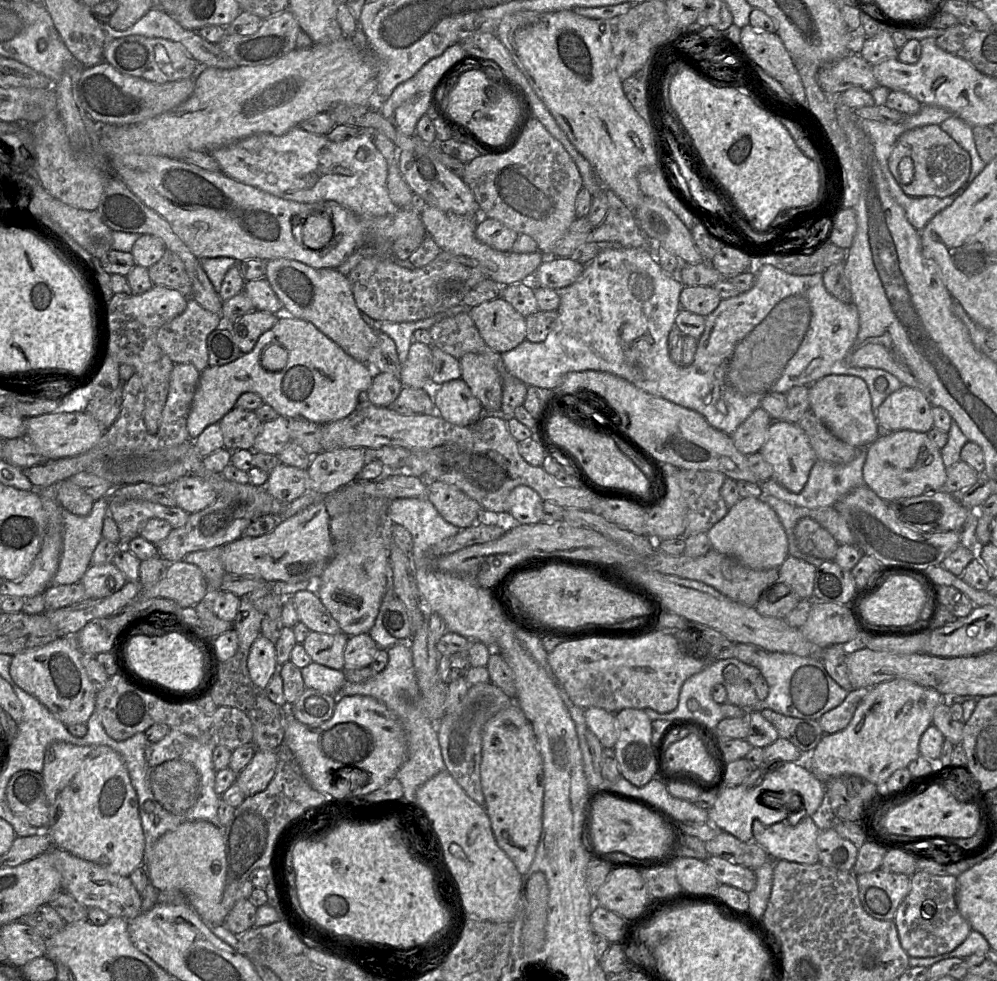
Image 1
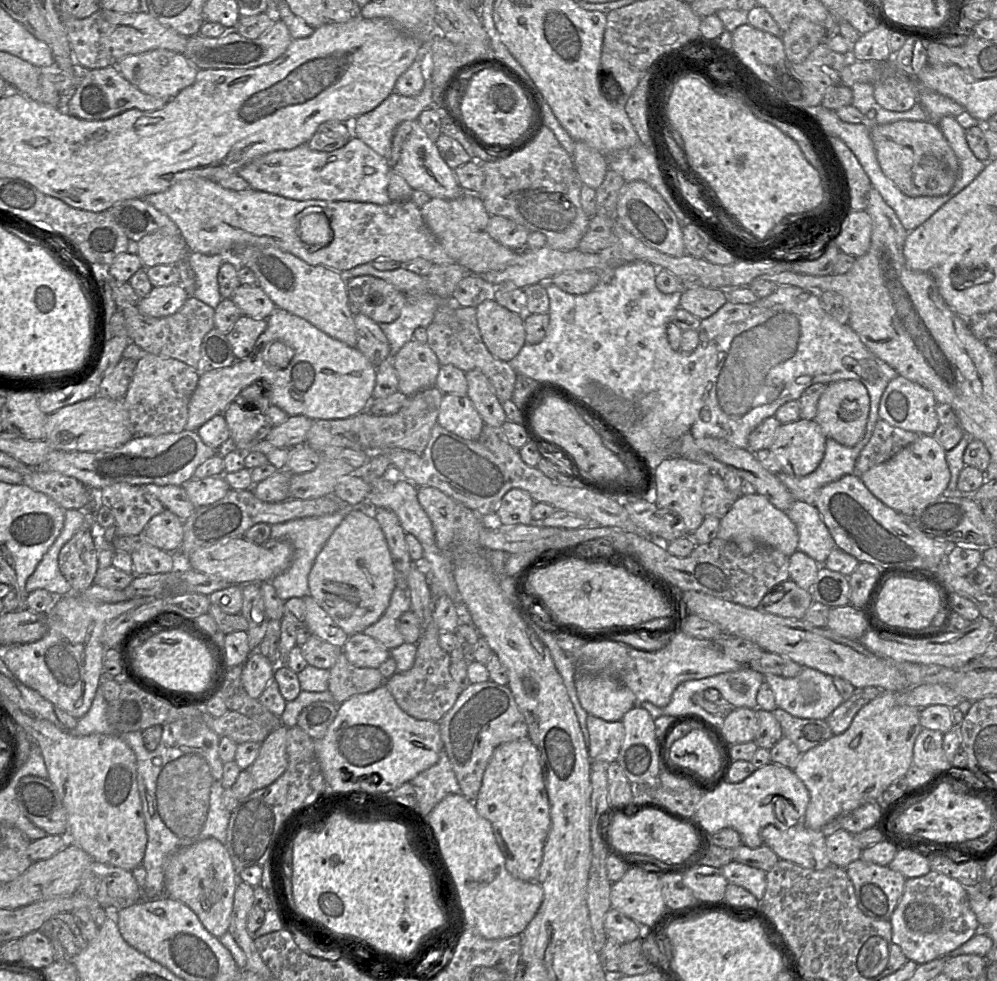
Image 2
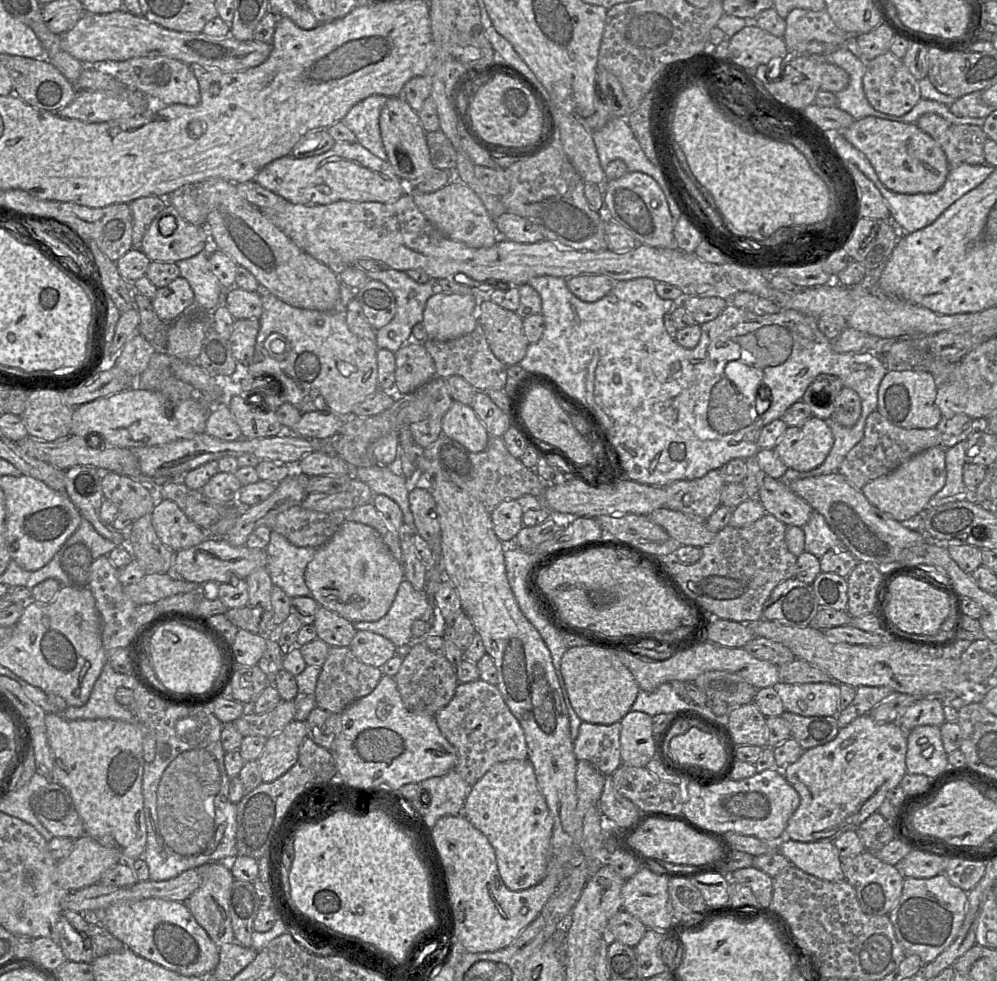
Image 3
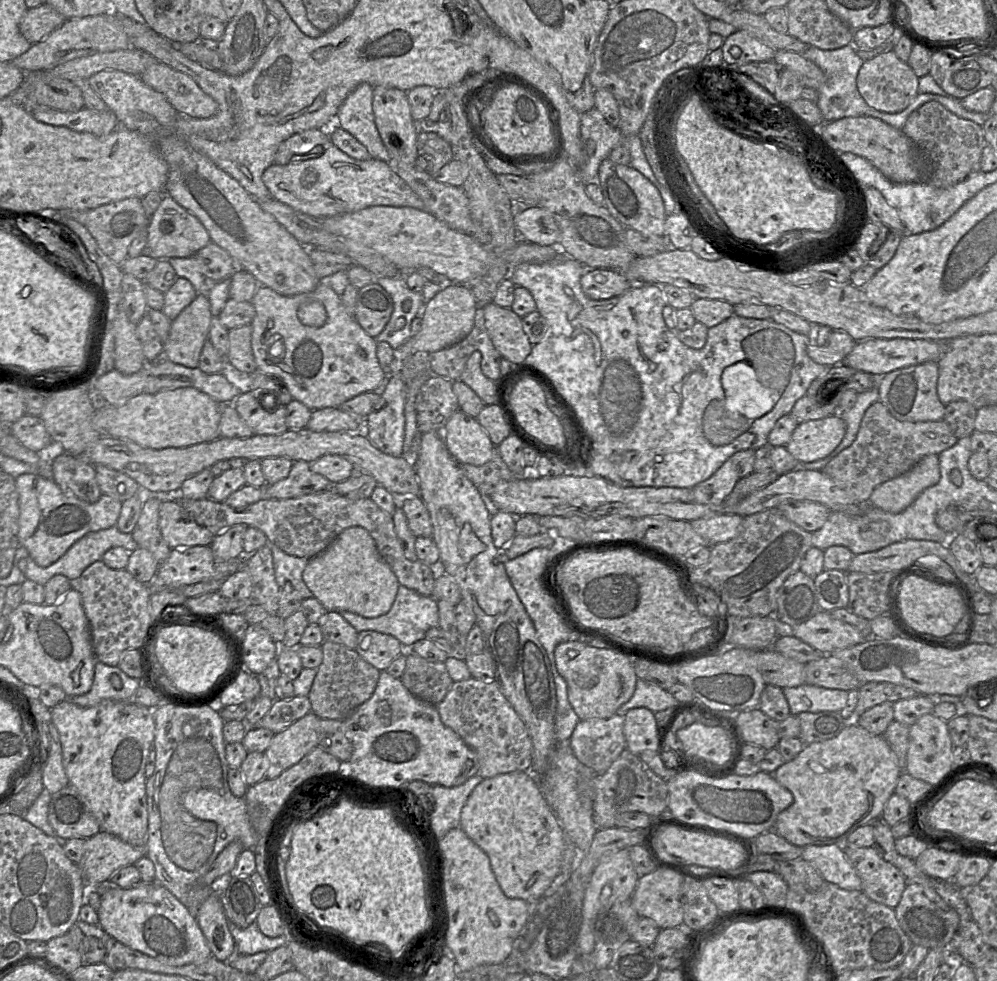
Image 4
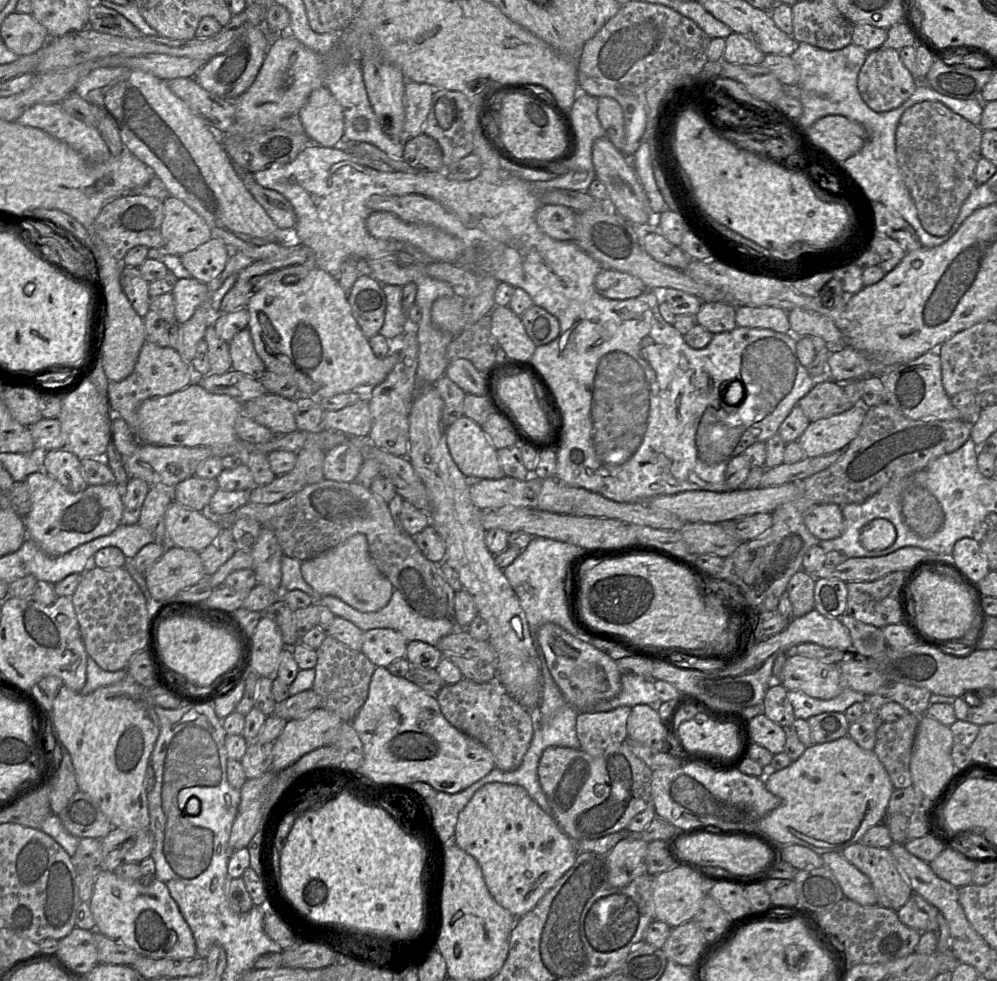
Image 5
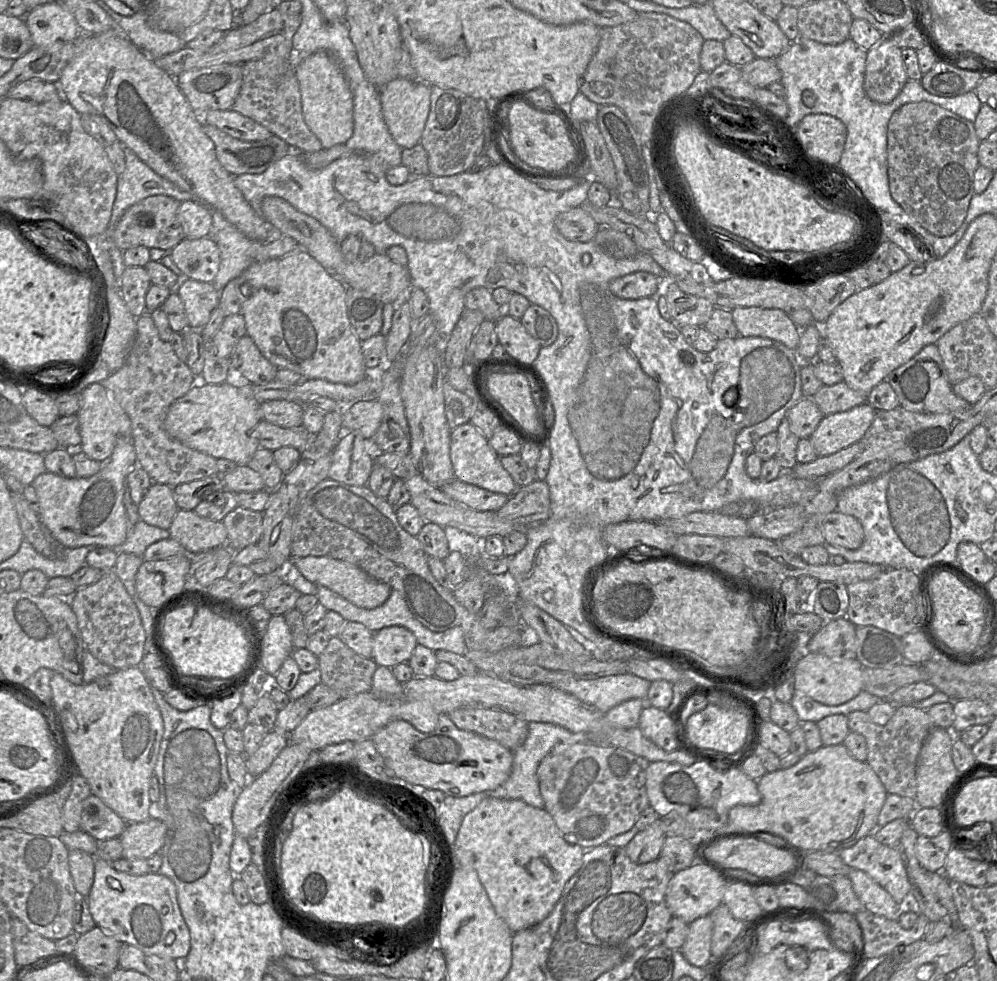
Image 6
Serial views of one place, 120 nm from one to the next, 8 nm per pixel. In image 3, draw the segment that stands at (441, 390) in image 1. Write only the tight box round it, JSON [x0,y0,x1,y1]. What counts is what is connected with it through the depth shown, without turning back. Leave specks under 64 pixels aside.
[442,401,490,453]

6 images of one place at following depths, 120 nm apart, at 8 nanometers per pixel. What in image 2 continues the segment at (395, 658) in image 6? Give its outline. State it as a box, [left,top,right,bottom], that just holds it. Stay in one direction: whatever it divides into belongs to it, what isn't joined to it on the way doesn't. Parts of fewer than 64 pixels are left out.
[343,632,391,668]

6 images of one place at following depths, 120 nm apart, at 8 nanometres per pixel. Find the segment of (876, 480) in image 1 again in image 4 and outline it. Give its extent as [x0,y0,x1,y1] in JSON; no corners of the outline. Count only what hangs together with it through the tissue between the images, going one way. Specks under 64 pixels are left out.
[869,455,939,513]

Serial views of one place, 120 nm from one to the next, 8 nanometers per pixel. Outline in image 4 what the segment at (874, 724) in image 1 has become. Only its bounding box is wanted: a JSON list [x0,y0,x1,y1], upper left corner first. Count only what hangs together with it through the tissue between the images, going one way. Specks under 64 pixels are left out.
[773,722,901,848]

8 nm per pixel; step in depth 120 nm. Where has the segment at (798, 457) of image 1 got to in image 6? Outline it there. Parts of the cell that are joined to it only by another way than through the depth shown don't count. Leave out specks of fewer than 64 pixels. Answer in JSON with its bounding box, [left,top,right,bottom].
[809,403,876,456]

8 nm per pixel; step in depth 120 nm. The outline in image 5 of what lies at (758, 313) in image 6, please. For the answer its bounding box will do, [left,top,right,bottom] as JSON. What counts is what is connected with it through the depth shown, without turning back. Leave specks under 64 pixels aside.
[736,307,790,333]

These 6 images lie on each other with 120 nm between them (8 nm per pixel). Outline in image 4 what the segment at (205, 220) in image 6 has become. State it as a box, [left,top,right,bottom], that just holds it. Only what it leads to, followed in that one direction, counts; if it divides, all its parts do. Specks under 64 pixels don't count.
[146,194,211,260]

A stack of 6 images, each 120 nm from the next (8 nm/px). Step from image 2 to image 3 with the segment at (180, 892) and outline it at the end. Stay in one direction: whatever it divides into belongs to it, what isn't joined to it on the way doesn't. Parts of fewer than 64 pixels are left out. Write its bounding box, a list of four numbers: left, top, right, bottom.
[185,862,235,948]

